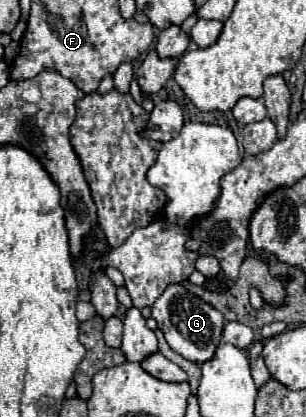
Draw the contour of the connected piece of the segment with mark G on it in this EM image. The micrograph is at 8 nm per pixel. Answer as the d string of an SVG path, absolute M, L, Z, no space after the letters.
M171 284L151 306L153 318L157 320L157 326L163 330L165 340L169 346L181 354L185 360L203 364L209 362L215 356L215 350L223 336L223 314L197 298L195 294L187 292L181 284Z

